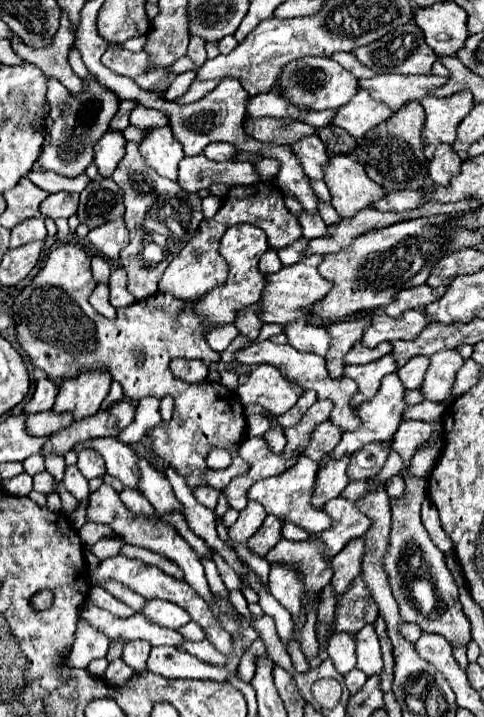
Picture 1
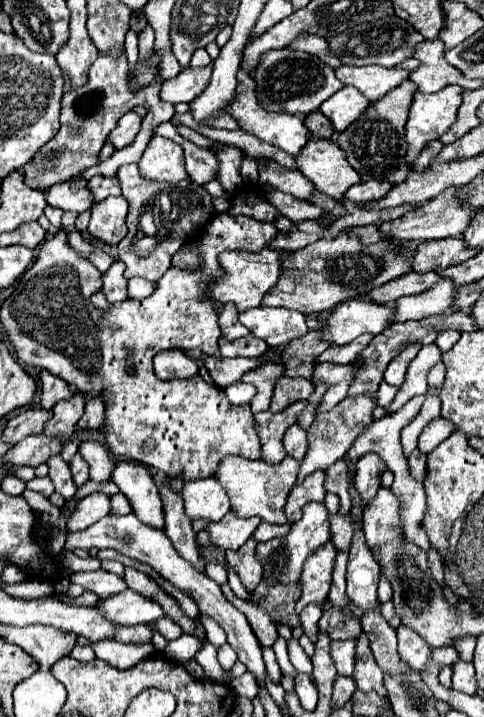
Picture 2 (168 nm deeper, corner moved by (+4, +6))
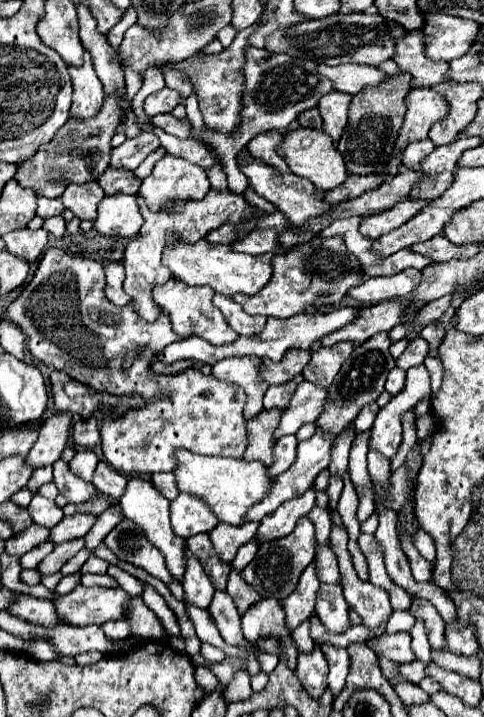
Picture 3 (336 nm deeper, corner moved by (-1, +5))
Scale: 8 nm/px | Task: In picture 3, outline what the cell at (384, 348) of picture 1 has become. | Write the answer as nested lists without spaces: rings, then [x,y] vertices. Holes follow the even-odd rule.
[[[336,343],[334,347],[322,347],[316,353],[312,353],[310,363],[304,367],[304,379],[318,387],[328,387],[334,377],[338,375],[342,363],[352,355],[354,345],[352,343]]]

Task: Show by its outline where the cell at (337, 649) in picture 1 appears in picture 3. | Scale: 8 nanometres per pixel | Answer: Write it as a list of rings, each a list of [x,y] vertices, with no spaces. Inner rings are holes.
[[[320,643],[314,645],[312,653],[298,653],[296,675],[312,697],[320,697],[328,687],[328,663],[320,651]]]

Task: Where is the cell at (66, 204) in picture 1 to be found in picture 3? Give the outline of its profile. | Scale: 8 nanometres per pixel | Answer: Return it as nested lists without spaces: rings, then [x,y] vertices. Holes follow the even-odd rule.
[[[96,181],[82,185],[68,185],[62,193],[64,207],[70,209],[78,219],[96,219],[96,207],[104,199],[104,191]]]

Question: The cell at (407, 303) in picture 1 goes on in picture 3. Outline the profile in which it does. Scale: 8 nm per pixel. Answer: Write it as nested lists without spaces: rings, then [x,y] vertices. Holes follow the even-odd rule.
[[[408,269],[402,273],[396,273],[392,277],[384,277],[384,279],[366,279],[366,283],[352,287],[352,291],[348,291],[350,297],[358,299],[364,305],[376,305],[388,299],[396,299],[396,297],[408,297],[422,279],[422,271],[416,269]]]

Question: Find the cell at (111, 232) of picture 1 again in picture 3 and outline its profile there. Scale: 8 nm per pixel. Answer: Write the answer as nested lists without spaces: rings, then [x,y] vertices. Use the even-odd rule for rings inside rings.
[[[116,193],[98,205],[94,229],[106,237],[134,237],[142,227],[142,215],[134,195]]]

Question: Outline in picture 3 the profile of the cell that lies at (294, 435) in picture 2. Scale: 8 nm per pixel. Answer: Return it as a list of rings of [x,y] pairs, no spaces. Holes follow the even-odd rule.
[[[296,435],[280,437],[280,439],[276,441],[276,447],[274,447],[274,463],[270,465],[268,473],[272,473],[274,477],[278,477],[278,475],[284,473],[288,467],[292,467],[292,463],[296,461],[296,447],[298,447]]]

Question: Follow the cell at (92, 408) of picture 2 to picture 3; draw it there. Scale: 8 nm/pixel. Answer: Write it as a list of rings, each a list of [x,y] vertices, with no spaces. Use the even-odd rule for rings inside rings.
[[[88,417],[88,419],[78,419],[72,427],[72,437],[74,443],[82,445],[82,447],[94,447],[100,443],[100,431],[98,431],[98,421],[96,417]]]

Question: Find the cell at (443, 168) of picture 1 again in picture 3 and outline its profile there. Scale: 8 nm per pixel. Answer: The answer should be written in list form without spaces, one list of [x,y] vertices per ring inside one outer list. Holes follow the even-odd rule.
[[[424,139],[420,143],[412,143],[404,149],[404,157],[402,157],[402,163],[408,167],[408,169],[418,169],[420,163],[436,149],[436,145],[432,143],[432,139]]]

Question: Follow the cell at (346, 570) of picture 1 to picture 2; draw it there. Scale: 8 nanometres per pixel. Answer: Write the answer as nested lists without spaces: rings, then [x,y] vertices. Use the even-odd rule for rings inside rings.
[[[333,544],[321,546],[307,558],[303,564],[303,574],[299,578],[301,584],[301,596],[299,602],[295,604],[297,614],[307,606],[307,604],[317,604],[321,606],[327,600],[329,588],[331,588],[331,572],[333,572],[333,560],[335,560],[337,548]]]

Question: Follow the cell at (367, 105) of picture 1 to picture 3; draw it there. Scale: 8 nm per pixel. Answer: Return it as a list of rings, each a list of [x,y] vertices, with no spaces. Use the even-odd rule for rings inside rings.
[[[332,91],[330,95],[324,95],[318,103],[318,111],[324,119],[324,131],[338,143],[346,123],[348,123],[348,109],[352,103],[352,95]]]

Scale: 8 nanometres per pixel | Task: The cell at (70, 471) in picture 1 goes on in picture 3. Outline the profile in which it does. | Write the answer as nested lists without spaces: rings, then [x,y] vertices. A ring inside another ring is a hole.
[[[78,449],[76,455],[74,455],[74,459],[68,465],[70,465],[70,471],[74,475],[78,475],[80,479],[92,481],[96,463],[98,463],[98,455],[94,451],[90,451],[90,449]]]

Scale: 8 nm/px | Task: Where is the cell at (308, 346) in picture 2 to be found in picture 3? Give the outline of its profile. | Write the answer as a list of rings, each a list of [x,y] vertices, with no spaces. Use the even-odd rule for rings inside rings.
[[[288,349],[282,357],[282,361],[274,363],[270,359],[264,359],[264,367],[262,367],[262,377],[264,381],[268,381],[270,385],[282,385],[292,381],[296,375],[302,373],[302,369],[306,367],[306,363],[310,361],[312,351],[310,349]]]

